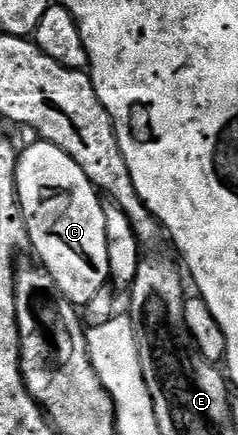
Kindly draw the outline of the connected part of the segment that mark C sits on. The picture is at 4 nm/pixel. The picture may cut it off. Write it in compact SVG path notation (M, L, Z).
M34 140L34 143L18 155L16 170L18 207L22 209L22 219L26 221L26 237L29 245L34 245L38 253L37 261L45 266L47 272L56 280L60 292L73 306L79 308L88 304L96 292L107 289L110 282L108 272L108 240L104 237L104 208L99 191L84 176L84 168L68 156L56 144Z

